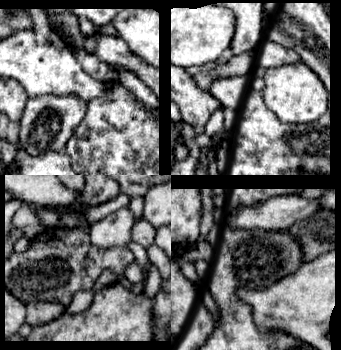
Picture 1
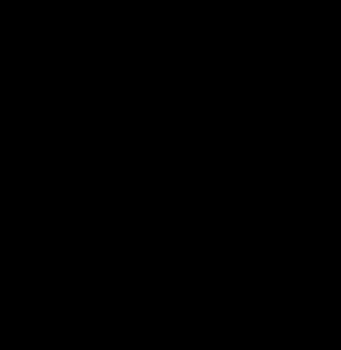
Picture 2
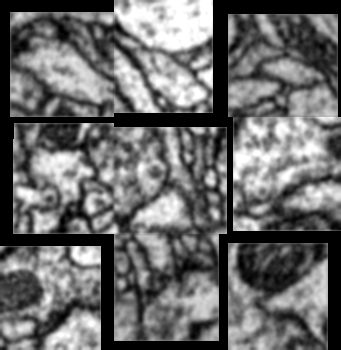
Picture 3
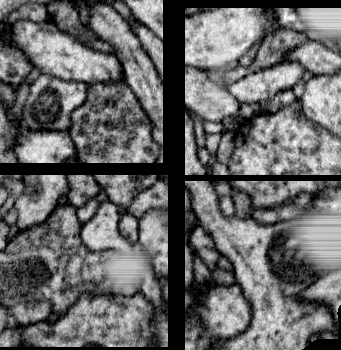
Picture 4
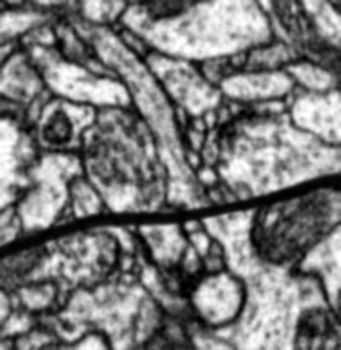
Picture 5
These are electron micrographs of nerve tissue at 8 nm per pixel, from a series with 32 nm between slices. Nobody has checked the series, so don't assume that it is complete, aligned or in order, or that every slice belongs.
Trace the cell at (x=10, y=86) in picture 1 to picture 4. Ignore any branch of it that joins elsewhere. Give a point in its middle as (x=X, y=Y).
(x=6, y=63)

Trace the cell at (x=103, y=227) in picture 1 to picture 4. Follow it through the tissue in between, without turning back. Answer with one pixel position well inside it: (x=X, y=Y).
(x=102, y=233)

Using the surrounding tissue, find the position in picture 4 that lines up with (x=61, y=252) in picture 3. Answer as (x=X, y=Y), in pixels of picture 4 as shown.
(x=72, y=236)

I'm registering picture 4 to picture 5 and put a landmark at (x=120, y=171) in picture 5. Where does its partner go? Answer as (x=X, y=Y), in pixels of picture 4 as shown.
(x=110, y=148)

